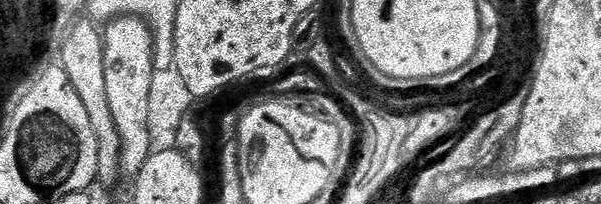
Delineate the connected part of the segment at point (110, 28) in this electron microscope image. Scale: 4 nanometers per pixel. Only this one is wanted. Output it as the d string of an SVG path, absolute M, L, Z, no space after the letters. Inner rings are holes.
M114 17L104 27L104 77L108 81L108 105L112 105L112 117L120 133L122 142L122 170L123 176L136 177L140 169L151 157L149 139L149 94L152 88L152 79L156 70L156 44L152 38L150 24L141 17Z

